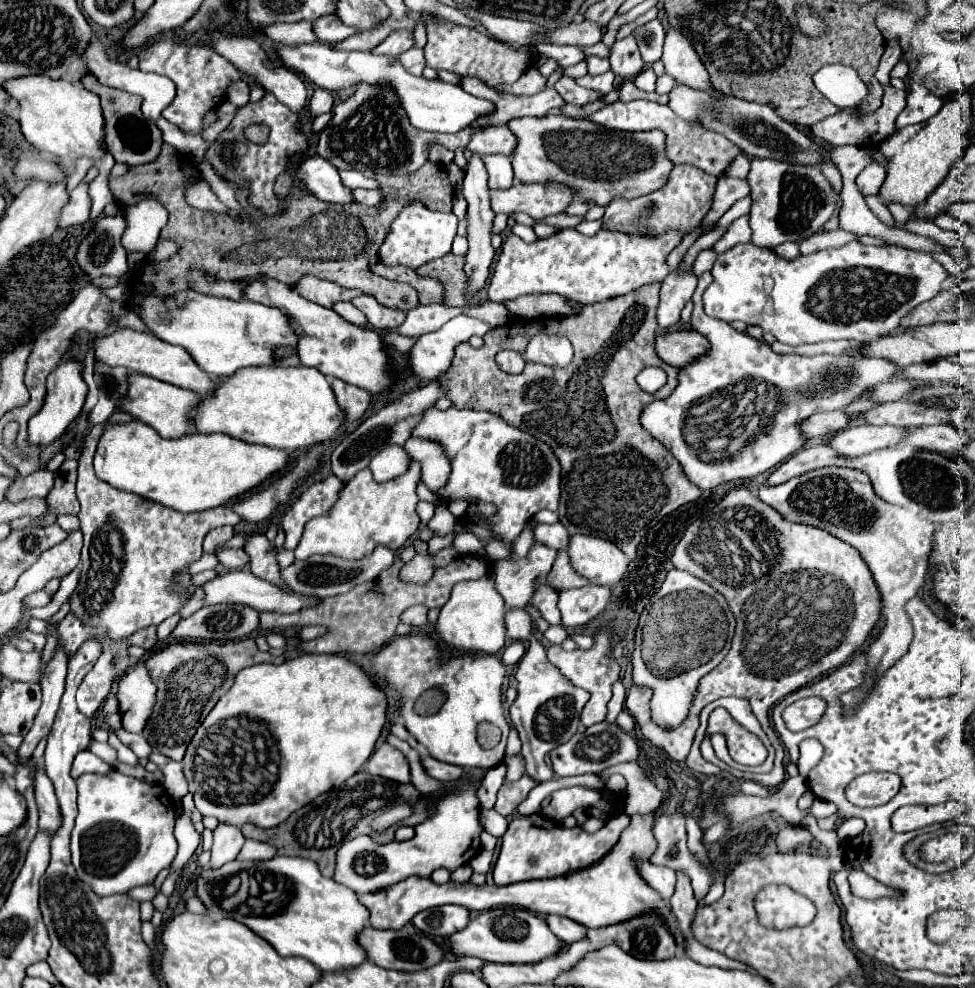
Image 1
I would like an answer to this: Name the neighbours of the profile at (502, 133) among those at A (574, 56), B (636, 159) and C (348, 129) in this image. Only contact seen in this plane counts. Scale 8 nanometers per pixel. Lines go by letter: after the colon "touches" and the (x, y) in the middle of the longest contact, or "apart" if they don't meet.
A: apart
B: touches (514, 137)
C: touches (469, 137)

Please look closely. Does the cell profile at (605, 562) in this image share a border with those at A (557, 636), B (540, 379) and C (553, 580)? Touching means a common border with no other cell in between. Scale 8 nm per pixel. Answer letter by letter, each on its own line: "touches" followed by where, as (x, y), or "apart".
A: apart
B: touches (604, 539)
C: touches (576, 570)

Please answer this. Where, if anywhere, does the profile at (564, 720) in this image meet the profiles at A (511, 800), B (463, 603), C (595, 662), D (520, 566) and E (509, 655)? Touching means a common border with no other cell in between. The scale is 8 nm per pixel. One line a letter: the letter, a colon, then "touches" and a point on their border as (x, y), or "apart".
A: touches (533, 776)
B: touches (504, 626)
C: touches (570, 681)
D: touches (514, 608)
E: touches (523, 655)

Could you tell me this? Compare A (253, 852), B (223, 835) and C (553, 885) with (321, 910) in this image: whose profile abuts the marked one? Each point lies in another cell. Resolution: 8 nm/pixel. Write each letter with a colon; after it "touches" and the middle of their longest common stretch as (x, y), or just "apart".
A: touches (256, 860)
B: touches (222, 865)
C: touches (364, 907)

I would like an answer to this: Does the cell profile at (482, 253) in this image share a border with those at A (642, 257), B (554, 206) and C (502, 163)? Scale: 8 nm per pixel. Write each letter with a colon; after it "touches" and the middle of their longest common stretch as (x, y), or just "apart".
A: touches (490, 272)
B: touches (490, 204)
C: touches (487, 173)

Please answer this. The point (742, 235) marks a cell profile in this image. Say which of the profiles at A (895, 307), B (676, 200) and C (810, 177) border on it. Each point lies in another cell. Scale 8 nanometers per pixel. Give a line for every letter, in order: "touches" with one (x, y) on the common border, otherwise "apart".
A: touches (734, 246)
B: apart
C: touches (750, 228)

